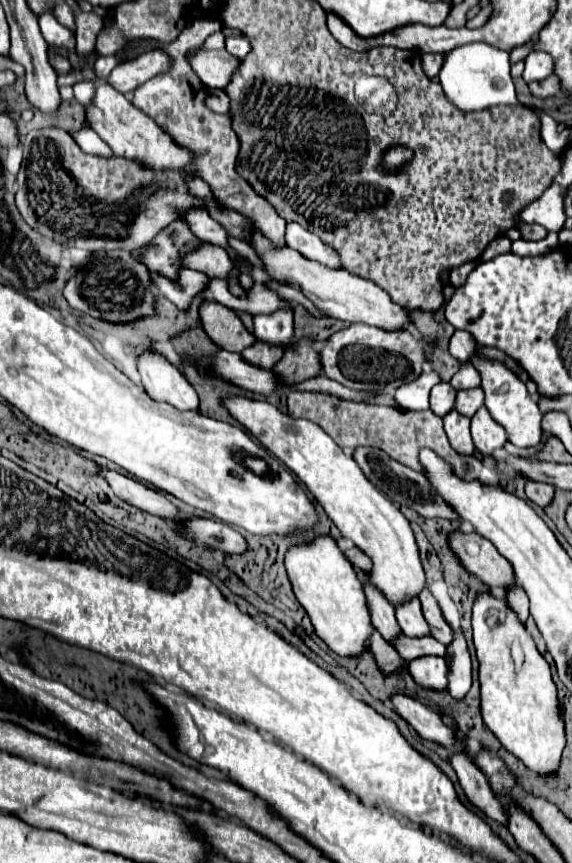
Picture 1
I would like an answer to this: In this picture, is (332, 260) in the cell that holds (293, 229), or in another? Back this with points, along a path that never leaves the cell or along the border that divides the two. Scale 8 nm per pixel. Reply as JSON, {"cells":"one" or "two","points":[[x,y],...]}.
{"cells":"one","points":[[318,248]]}

